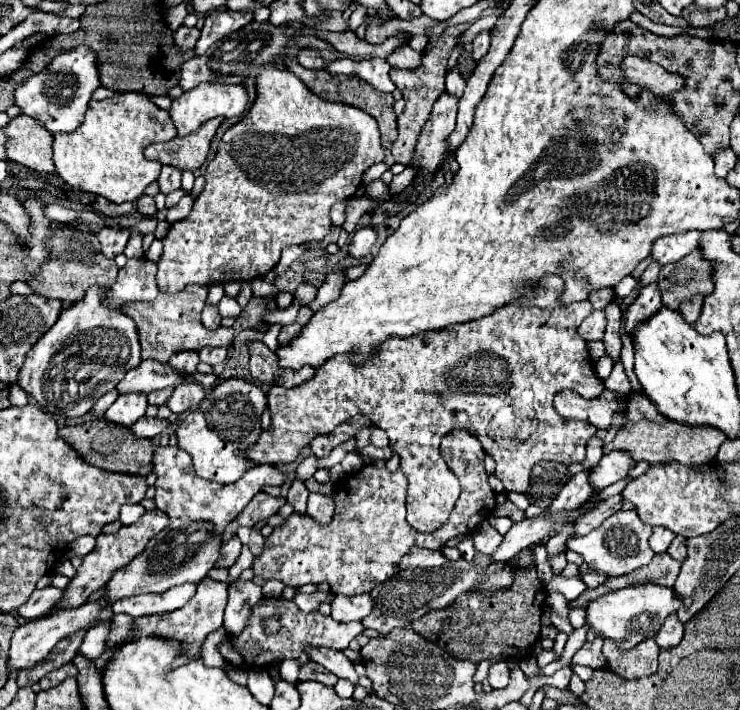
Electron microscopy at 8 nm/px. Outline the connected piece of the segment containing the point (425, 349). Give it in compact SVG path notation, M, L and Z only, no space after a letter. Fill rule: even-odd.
M545 274L543 280L531 288L533 294L531 294L531 304L529 302L513 302L513 304L505 304L501 308L497 308L493 314L489 316L483 316L479 320L471 320L471 322L463 322L463 324L453 324L453 326L447 326L443 330L429 330L429 332L419 332L415 336L407 336L407 338L399 338L399 336L389 336L385 340L385 344L381 344L377 348L377 352L367 358L363 364L355 364L353 362L353 354L337 354L333 358L329 358L319 370L317 374L297 386L297 388L283 388L283 386L271 386L269 394L267 394L267 400L269 400L269 412L271 412L271 430L269 432L263 432L259 436L259 442L253 444L253 448L249 448L249 458L253 458L255 464L289 464L289 462L295 462L297 456L299 456L299 450L303 446L309 446L309 442L313 440L315 434L329 434L333 432L333 428L349 418L353 418L357 412L365 414L375 426L379 426L381 430L387 432L389 440L391 440L391 448L401 456L401 468L403 472L407 474L407 480L409 480L409 486L407 486L407 522L419 530L419 532L435 532L441 524L445 524L445 520L449 518L451 510L455 508L455 503L461 493L460 483L457 477L451 472L447 466L445 460L442 458L439 452L439 442L447 432L455 430L455 428L461 428L461 430L469 430L473 436L477 436L483 444L483 450L487 454L493 456L495 460L495 476L503 482L505 490L507 492L525 492L531 484L531 470L533 466L539 462L539 460L557 460L557 462L563 462L563 464L579 464L585 460L585 448L587 448L587 440L591 436L595 436L597 428L587 424L587 422L581 422L581 420L569 420L569 418L563 418L557 414L555 406L553 406L553 396L559 392L559 390L570 389L573 390L584 398L595 398L599 396L605 389L604 381L599 380L595 376L595 368L593 368L593 360L589 356L589 350L587 350L587 342L579 336L577 328L579 324L593 312L593 306L589 300L581 300L581 302L573 302L571 306L563 306L559 296L563 294L563 280L561 276L557 274Z

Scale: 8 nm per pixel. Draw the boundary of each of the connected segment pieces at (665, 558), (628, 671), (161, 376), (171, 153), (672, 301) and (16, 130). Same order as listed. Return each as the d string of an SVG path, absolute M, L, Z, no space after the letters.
M657 554L645 568L639 568L637 572L625 574L625 576L617 576L617 578L607 578L607 582L603 582L597 588L587 588L577 600L571 602L571 606L581 606L585 608L589 604L589 600L595 600L607 592L619 590L619 588L627 588L627 586L635 586L635 584L661 584L661 586L673 586L675 580L679 576L679 562L671 560L671 556L665 554Z
M647 638L629 650L619 648L613 640L603 642L603 656L607 658L609 670L617 672L625 680L653 674L657 670L659 650L661 648L655 644L655 638Z
M143 360L141 366L137 366L125 374L125 378L115 386L115 390L119 394L131 394L131 392L149 394L149 392L161 390L169 384L177 386L185 378L189 378L189 376L177 376L177 372L173 372L173 368L169 368L169 364L157 364L157 360Z
M221 116L205 122L197 132L187 136L175 136L169 142L157 142L145 148L145 156L151 160L159 160L161 164L173 164L181 170L197 170L209 154L211 138L215 130L223 122Z
M697 248L689 256L665 264L659 274L663 304L677 310L685 300L713 292L713 264Z
M17 116L13 118L7 126L5 126L5 134L7 134L7 158L13 162L19 162L35 172L55 172L55 164L53 164L53 134L49 134L49 130L35 118L31 116Z

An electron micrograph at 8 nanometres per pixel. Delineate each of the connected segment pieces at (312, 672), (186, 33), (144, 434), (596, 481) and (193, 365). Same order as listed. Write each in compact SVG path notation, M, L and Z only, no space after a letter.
M309 660L307 664L303 664L301 672L299 672L299 680L317 680L321 684L327 684L327 686L335 686L335 682L339 680L337 676L333 676L329 670L321 668L317 662Z
M181 26L177 32L175 32L175 46L181 48L181 50L189 50L195 46L195 42L199 40L199 28L187 28L187 26Z
M143 416L141 420L137 420L137 424L131 426L133 434L141 436L141 438L153 438L153 436L161 434L167 428L169 428L167 420L163 420L163 418L147 418L147 416Z
M607 452L603 454L601 462L593 468L593 488L595 490L603 490L609 484L625 478L629 474L629 470L635 466L635 460L629 456L629 452Z
M193 350L177 352L177 354L169 360L169 364L171 364L175 370L185 372L185 374L193 374L193 372L197 372L197 364L199 364L199 362L201 362L201 360L199 360L199 354L193 352Z

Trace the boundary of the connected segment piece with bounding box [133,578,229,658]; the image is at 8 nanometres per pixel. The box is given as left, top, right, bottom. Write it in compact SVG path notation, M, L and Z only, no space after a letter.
M213 578L201 580L201 584L197 586L197 594L183 608L167 612L167 614L151 614L151 616L135 618L137 632L133 632L133 638L139 638L139 636L177 638L185 644L185 652L189 658L201 658L201 648L203 648L205 638L223 626L223 610L227 604L227 590L229 590L227 582L217 582Z

